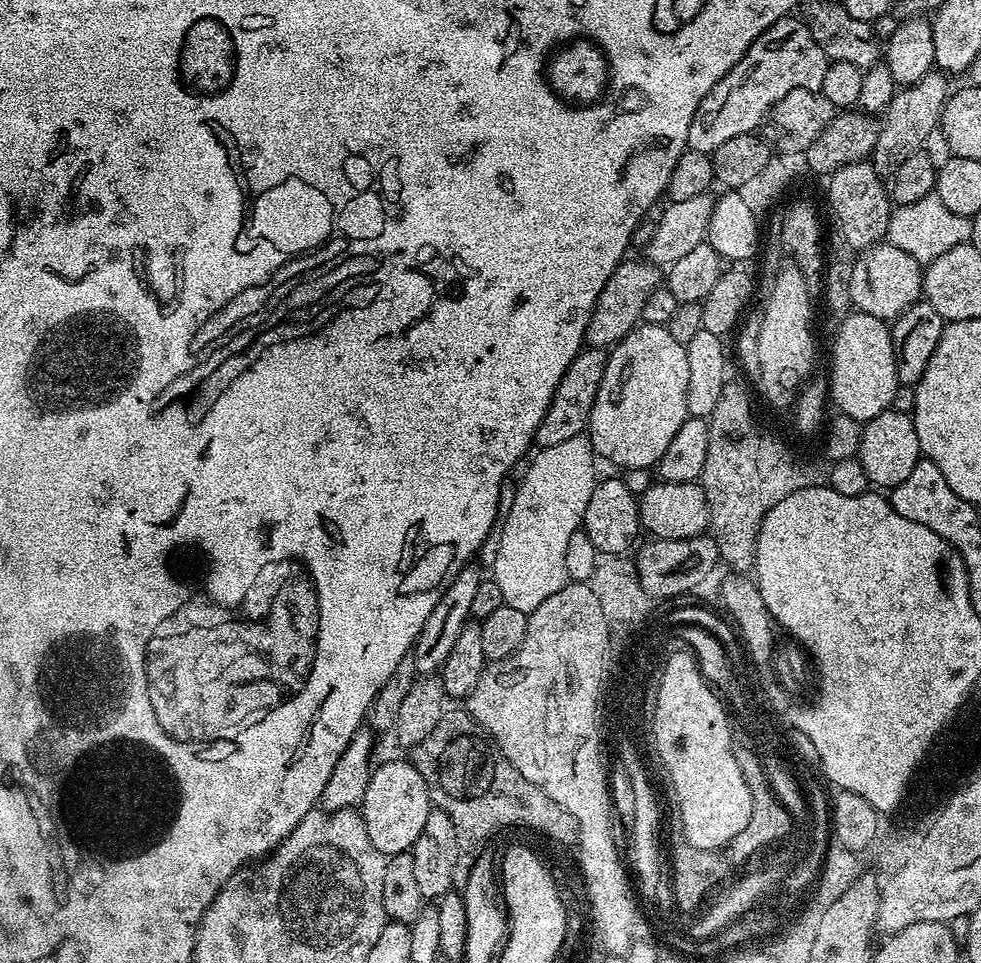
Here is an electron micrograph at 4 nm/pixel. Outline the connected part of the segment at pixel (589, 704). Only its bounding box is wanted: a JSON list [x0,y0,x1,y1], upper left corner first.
[466,582,612,877]

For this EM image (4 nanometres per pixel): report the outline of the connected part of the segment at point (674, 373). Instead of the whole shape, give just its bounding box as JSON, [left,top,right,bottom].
[586,322,690,470]

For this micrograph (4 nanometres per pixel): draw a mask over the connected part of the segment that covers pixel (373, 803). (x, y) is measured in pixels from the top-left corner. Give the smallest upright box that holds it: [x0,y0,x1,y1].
[362,759,434,858]

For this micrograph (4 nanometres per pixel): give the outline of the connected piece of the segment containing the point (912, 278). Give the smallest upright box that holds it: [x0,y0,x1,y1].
[850,242,923,322]

